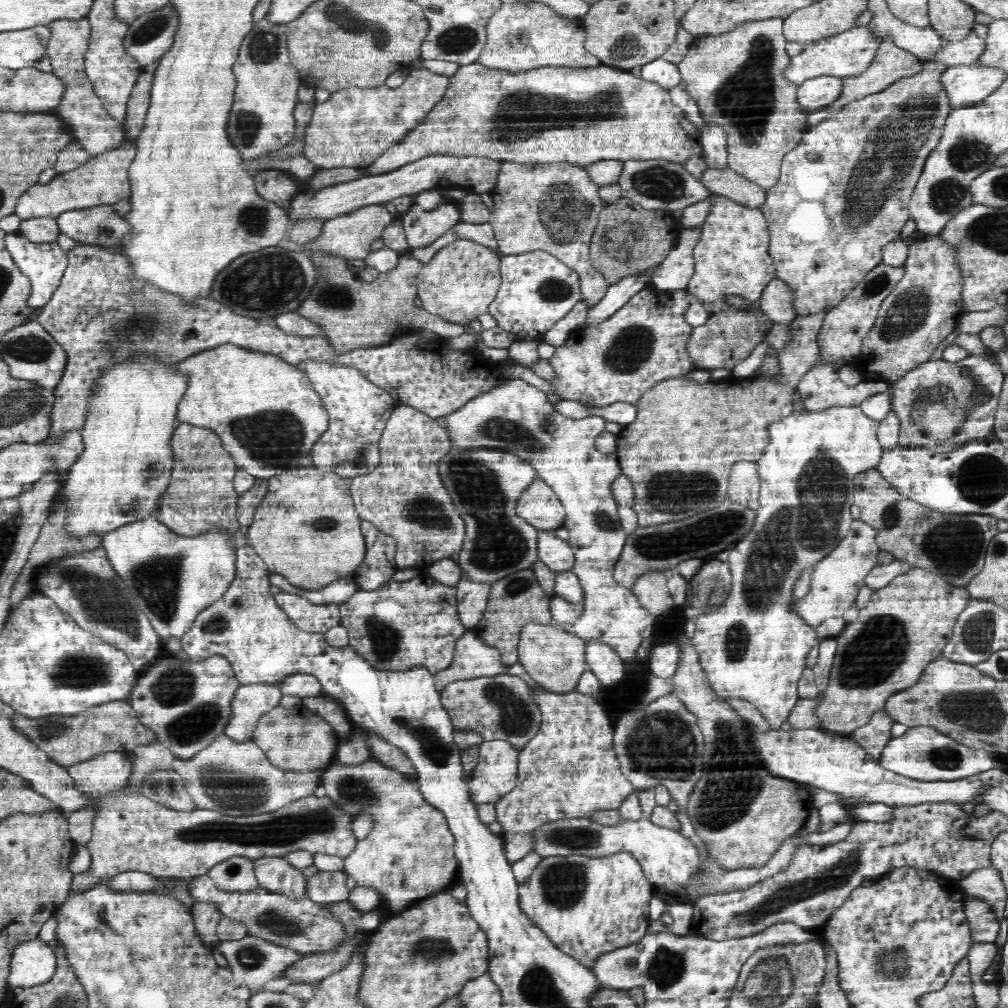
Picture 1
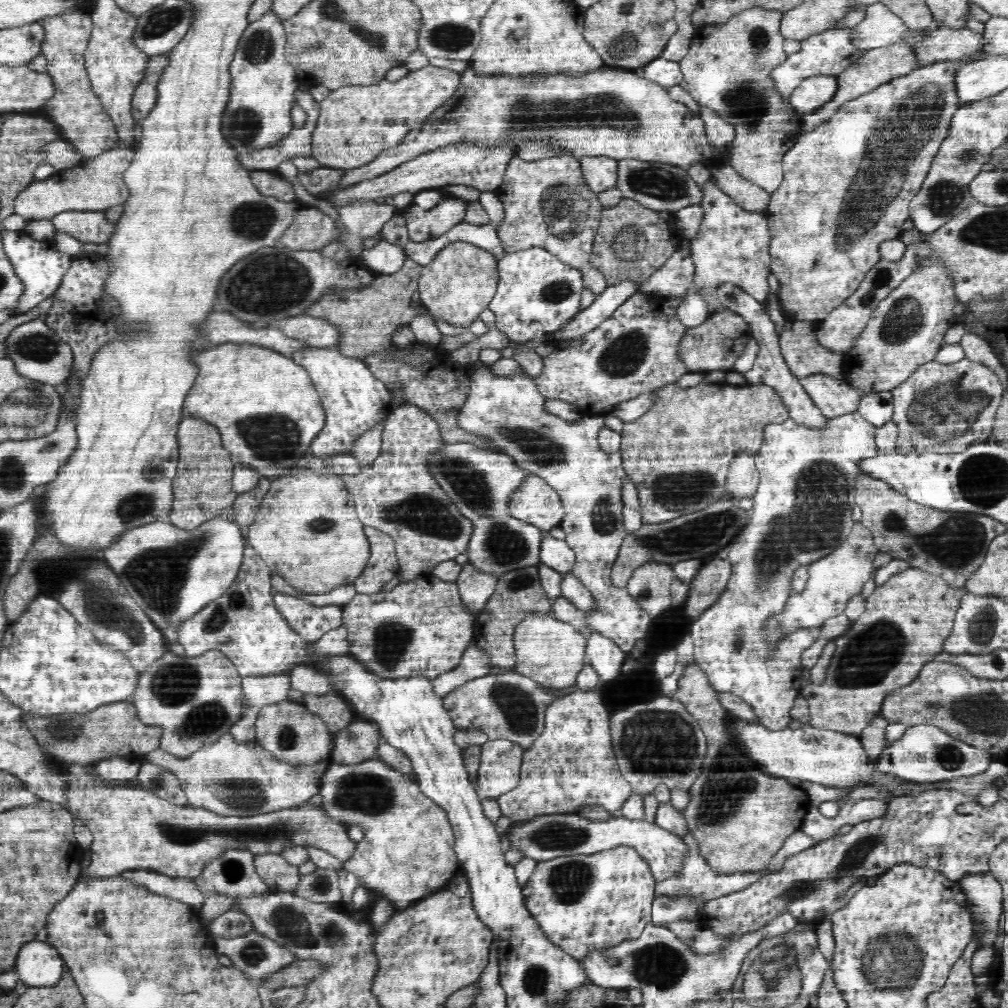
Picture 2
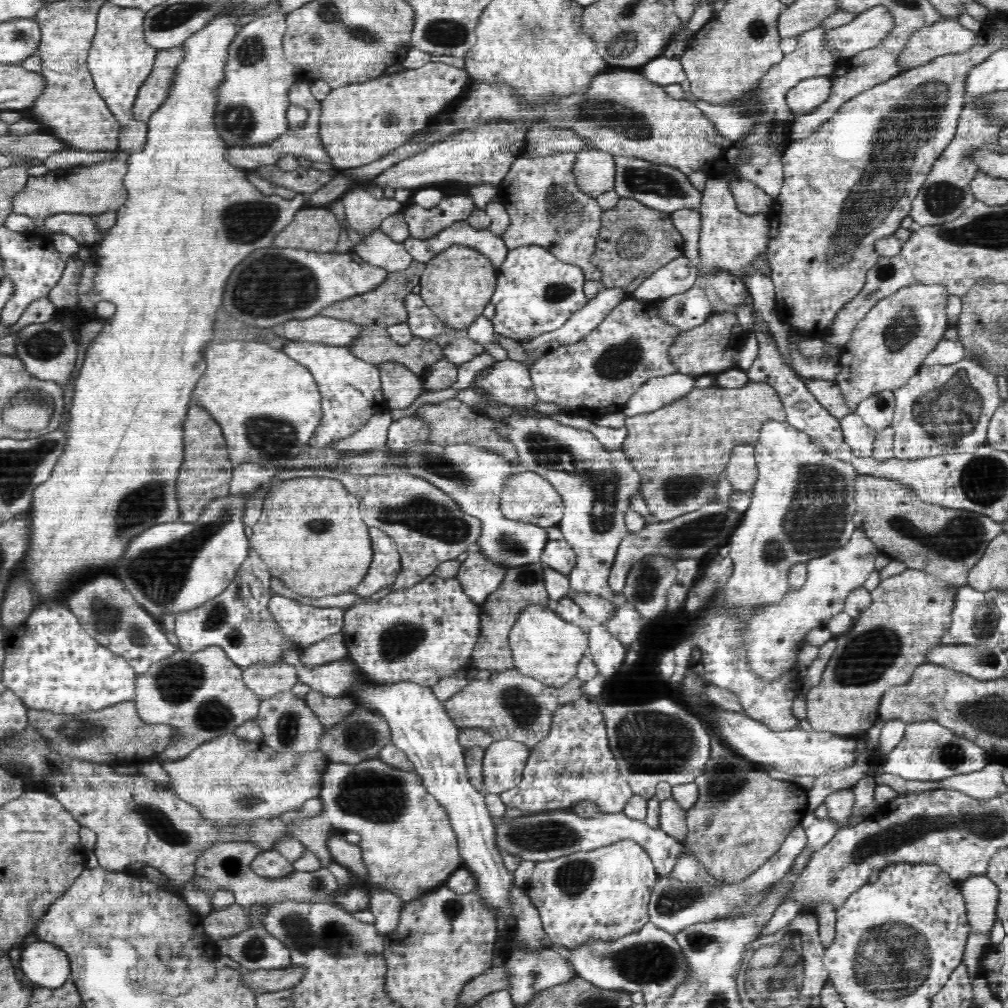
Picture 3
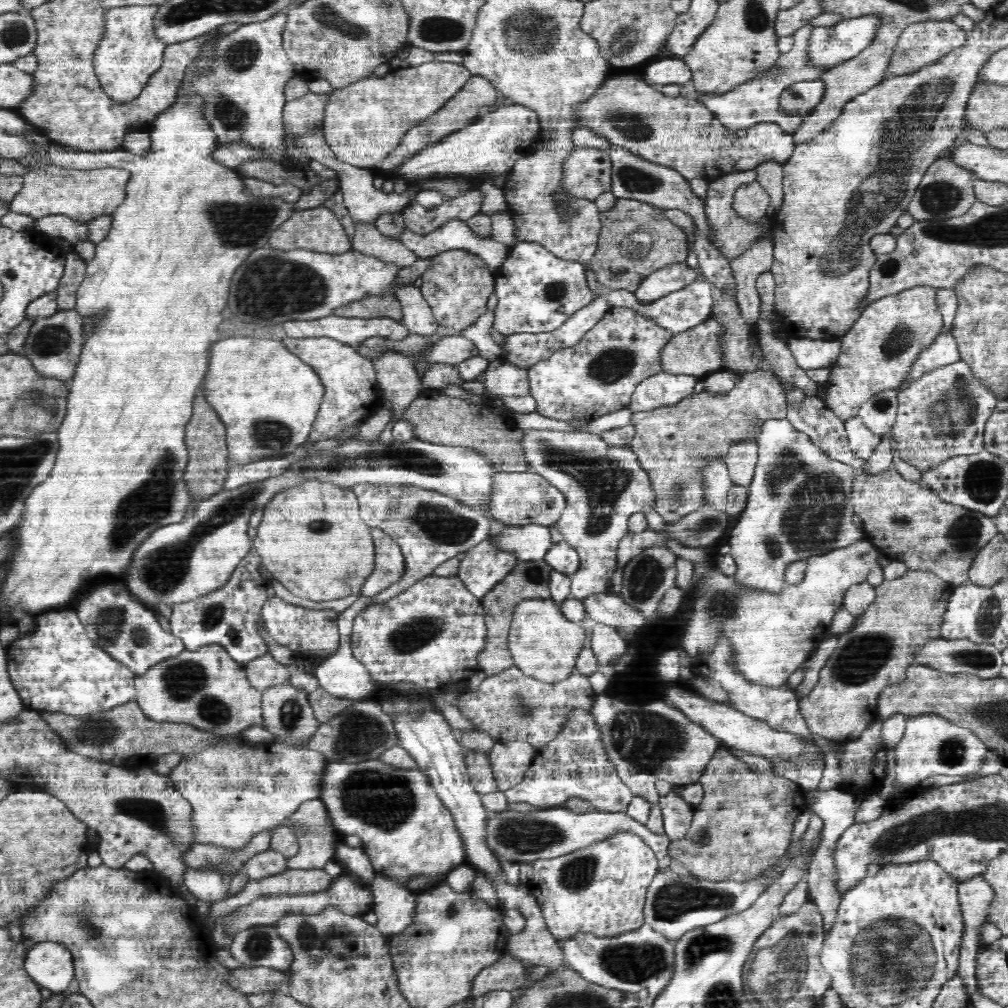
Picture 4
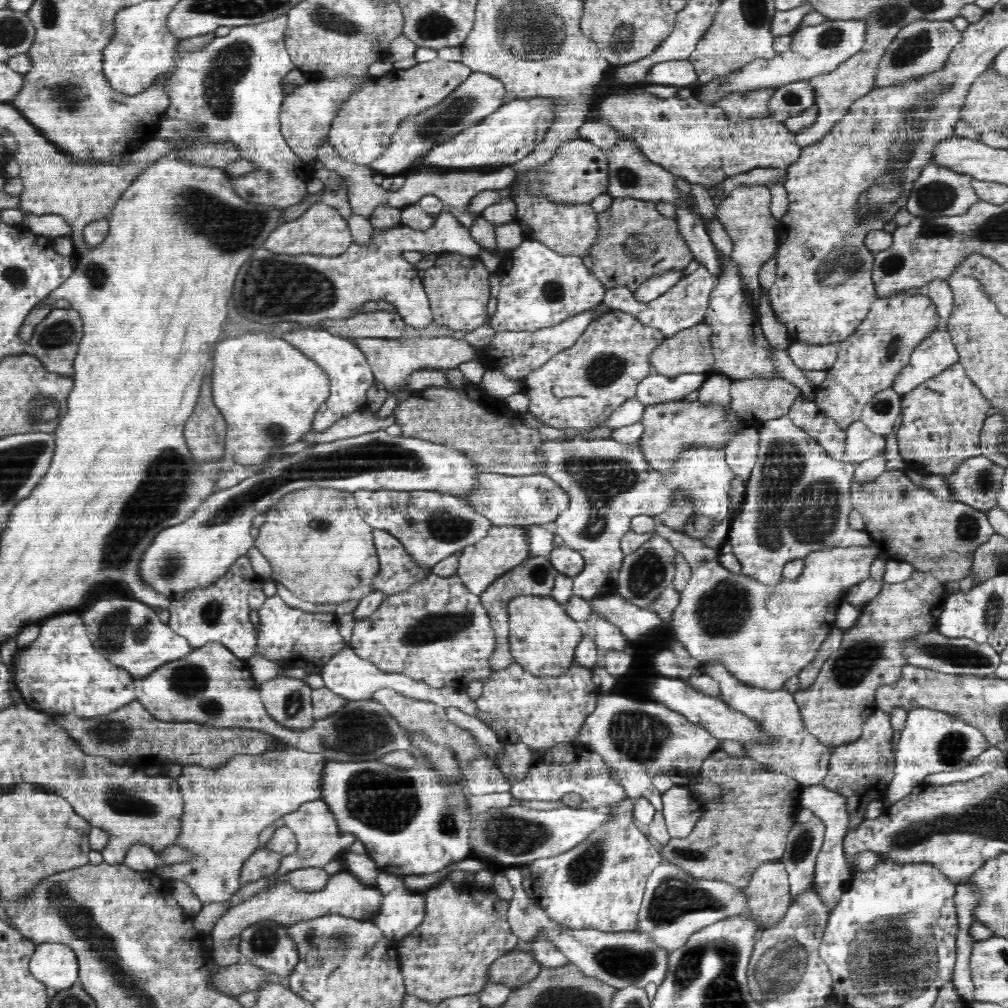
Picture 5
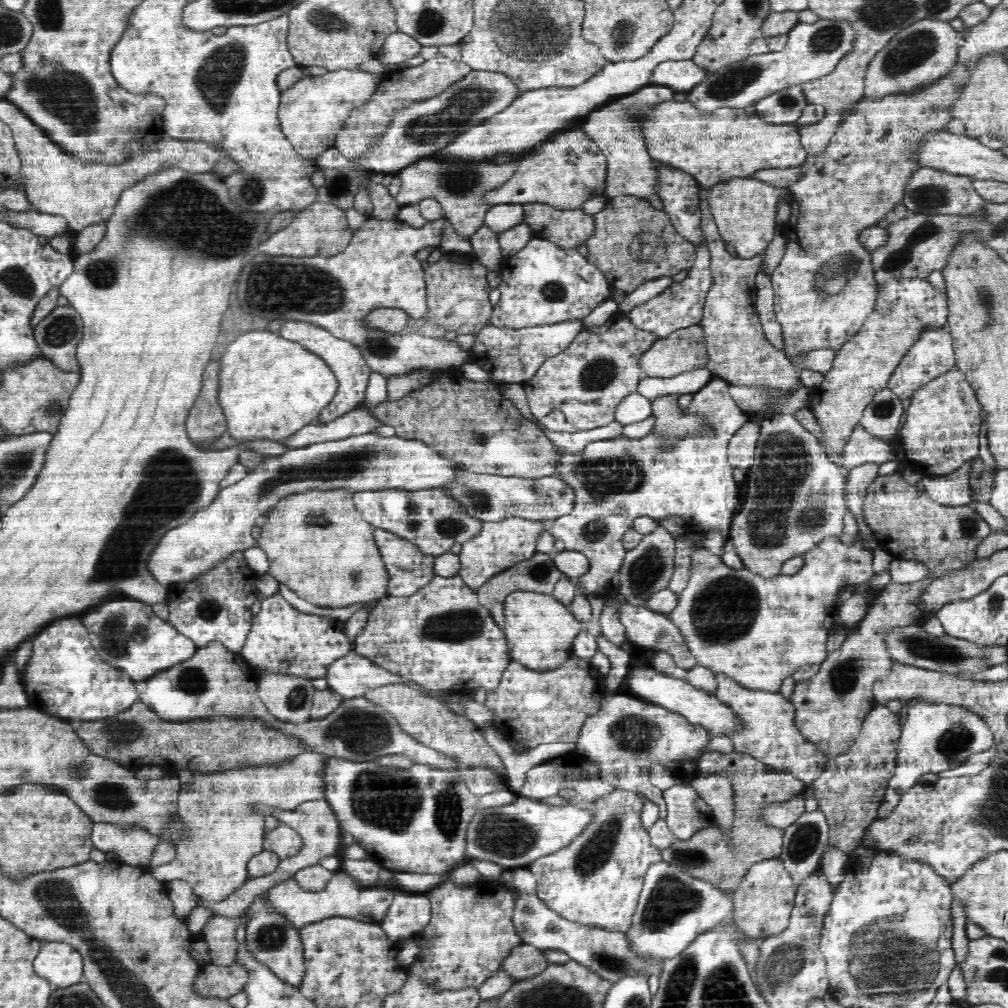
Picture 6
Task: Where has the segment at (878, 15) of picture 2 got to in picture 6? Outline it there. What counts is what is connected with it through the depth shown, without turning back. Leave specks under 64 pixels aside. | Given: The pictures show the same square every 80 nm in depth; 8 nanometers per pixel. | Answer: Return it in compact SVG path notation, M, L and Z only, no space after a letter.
M819 19L812 24L799 22L787 33L786 46L780 52L753 55L744 61L724 66L706 76L687 93L686 99L704 111L720 107L748 108L761 98L783 88L826 76L849 54L856 40L856 29L852 27L852 23L834 19Z

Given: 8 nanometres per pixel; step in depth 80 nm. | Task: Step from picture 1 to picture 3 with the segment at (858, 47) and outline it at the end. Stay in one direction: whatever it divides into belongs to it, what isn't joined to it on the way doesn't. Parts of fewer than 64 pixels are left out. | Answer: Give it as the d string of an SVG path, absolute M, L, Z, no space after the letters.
M818 26L818 28L812 28L808 30L808 32L802 32L800 36L796 36L796 50L791 52L791 54L785 54L783 60L780 61L779 64L772 66L772 68L758 80L758 86L752 89L750 93L747 93L746 96L739 97L738 100L727 101L726 104L710 104L709 101L704 102L703 100L701 102L698 100L694 102L699 104L705 116L708 117L710 121L713 121L713 124L716 124L717 131L728 140L738 140L739 137L743 137L745 132L748 132L756 123L765 123L772 119L778 120L778 122L784 123L784 125L791 126L796 114L787 106L786 92L790 92L790 88L794 88L801 80L817 76L830 77L832 72L834 72L844 60L837 58L837 56L830 51L830 47L824 43L826 42L826 39L824 39L826 38L826 32L827 30L824 29L824 27Z

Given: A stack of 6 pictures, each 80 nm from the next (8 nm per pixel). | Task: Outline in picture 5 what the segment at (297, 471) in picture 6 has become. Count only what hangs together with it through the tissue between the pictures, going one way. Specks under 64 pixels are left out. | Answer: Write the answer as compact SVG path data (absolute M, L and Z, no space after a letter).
M386 429L367 432L366 434L361 434L360 436L352 436L350 438L342 440L334 440L334 442L318 443L312 445L310 448L308 448L308 450L304 450L304 452L296 452L296 454L284 455L284 458L282 458L281 460L272 460L272 462L269 462L268 460L268 464L266 464L266 466L264 466L264 470L262 470L262 474L258 474L258 476L250 476L250 478L242 480L240 484L236 484L236 486L232 486L232 488L226 488L226 490L217 489L216 492L210 495L209 498L206 499L205 502L202 503L201 506L198 507L197 510L194 511L188 519L186 519L184 522L181 522L180 524L171 526L171 528L166 528L166 530L163 532L160 532L160 534L153 540L152 544L147 548L146 552L144 552L144 555L141 556L141 580L144 580L145 584L149 584L149 587L154 589L154 592L157 592L158 594L161 594L162 596L165 596L169 599L172 599L172 596L182 596L184 592L190 592L192 588L204 588L204 586L214 584L214 582L218 580L219 577L224 576L224 574L228 572L228 568L230 568L230 566L234 564L236 560L238 560L238 557L246 555L248 550L255 546L255 539L250 535L250 529L253 528L252 520L254 520L254 517L258 516L258 514L264 514L284 495L288 495L291 492L297 490L302 490L303 488L334 488L351 493L360 490L369 491L380 489L396 491L432 490L438 492L449 492L452 495L463 497L464 494L470 492L471 489L474 489L474 486L476 484L474 478L478 476L478 474L478 467L474 467L474 461L472 461L472 459L466 458L466 455L462 454L462 451L456 451L454 449L444 447L444 445L433 443L427 440L420 440L414 437L392 436L391 434L388 434L388 432L386 432Z

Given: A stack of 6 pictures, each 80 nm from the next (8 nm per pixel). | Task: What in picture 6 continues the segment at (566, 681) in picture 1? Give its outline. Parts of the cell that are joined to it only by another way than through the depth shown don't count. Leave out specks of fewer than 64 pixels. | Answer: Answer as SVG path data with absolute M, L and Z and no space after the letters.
M516 589L503 601L504 633L509 643L512 660L521 662L526 668L546 670L557 667L572 656L575 636L582 622L551 594Z

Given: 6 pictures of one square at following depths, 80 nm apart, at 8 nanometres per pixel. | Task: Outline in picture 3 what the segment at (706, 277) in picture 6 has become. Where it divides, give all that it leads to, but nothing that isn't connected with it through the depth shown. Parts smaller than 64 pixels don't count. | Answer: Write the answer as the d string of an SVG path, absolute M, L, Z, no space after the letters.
M693 287L683 294L662 300L658 312L667 324L686 332L706 322L714 314L712 306L704 290Z

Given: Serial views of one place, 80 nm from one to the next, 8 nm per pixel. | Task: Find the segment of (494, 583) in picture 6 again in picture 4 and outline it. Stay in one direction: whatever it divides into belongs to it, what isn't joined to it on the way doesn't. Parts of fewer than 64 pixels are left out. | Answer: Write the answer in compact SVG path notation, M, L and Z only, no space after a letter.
M530 560L518 562L513 570L490 592L486 592L481 598L481 603L485 608L485 625L488 628L488 646L486 646L481 656L478 656L480 669L487 676L497 675L499 672L514 666L512 653L509 651L509 630L511 626L511 613L518 601L524 599L550 599L549 576L552 575L553 568L545 560Z

